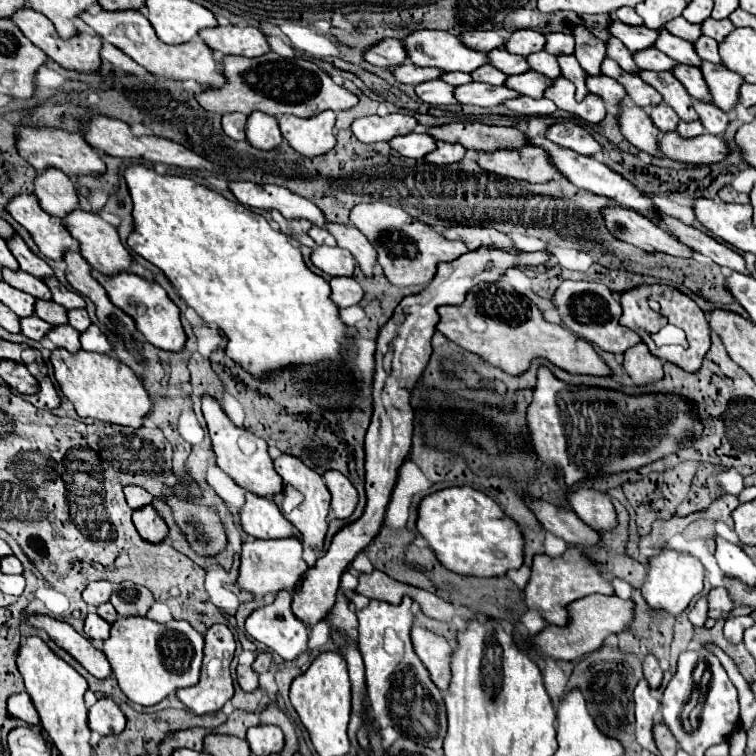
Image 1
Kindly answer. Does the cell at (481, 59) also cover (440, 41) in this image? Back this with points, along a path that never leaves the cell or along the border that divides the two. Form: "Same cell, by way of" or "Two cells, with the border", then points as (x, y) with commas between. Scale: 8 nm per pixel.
Same cell, by way of (461, 57)

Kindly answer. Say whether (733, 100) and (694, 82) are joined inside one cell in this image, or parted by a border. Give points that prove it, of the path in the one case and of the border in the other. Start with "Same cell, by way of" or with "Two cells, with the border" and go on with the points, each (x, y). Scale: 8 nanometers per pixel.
Two cells, with the border (701, 69), (701, 72), (703, 73), (703, 78), (705, 78), (705, 82), (707, 82), (708, 89), (711, 91), (712, 103)

